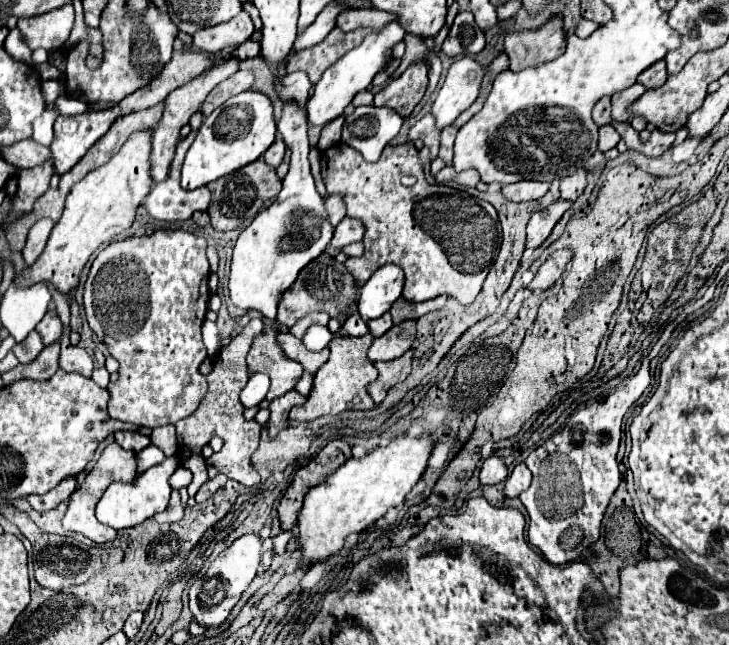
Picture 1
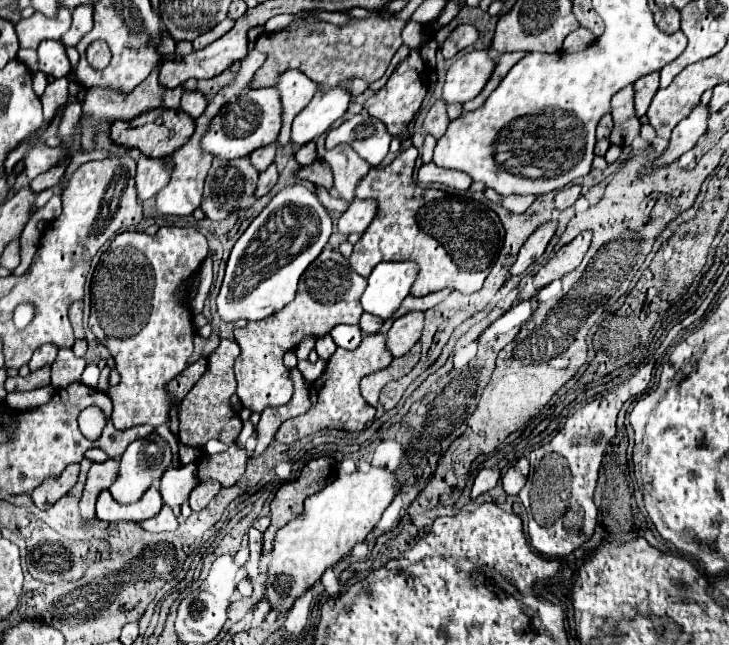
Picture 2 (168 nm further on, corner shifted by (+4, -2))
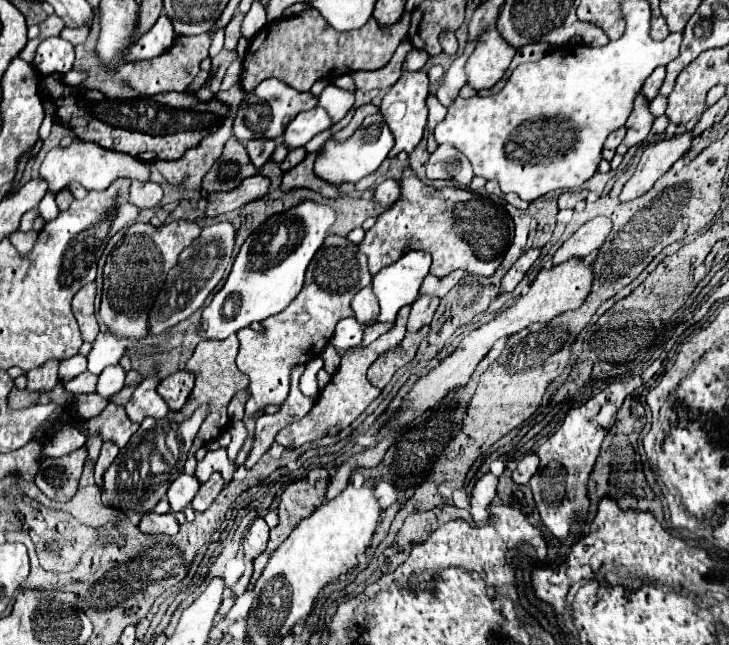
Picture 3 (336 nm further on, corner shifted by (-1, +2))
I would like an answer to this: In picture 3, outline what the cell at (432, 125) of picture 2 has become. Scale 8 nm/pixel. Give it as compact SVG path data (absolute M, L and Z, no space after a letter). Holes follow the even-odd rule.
M467 44L465 52L463 52L459 58L455 58L455 62L451 64L451 68L449 68L447 74L443 76L441 84L437 86L435 96L437 96L437 100L439 100L443 106L449 106L449 104L455 100L455 96L459 94L459 90L463 88L463 84L467 82L465 62L467 62L467 58L471 56L473 46L475 46L475 44Z

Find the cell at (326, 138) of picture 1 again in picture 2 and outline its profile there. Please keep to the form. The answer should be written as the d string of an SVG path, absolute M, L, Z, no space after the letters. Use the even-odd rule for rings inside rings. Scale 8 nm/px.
M308 142L306 146L302 146L298 152L296 152L296 160L302 164L302 166L308 166L316 160L316 142Z

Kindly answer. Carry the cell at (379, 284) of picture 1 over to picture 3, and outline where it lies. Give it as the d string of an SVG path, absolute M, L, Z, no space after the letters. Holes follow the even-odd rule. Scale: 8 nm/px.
M411 250L395 264L373 276L373 292L381 306L381 314L377 318L379 322L393 322L403 306L417 300L419 286L429 274L429 266L431 254Z

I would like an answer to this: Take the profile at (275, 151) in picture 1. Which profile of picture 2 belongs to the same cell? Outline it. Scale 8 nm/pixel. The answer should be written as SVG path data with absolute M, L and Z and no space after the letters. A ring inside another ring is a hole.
M268 144L268 146L258 148L250 154L250 160L258 172L266 170L274 162L274 158L276 158L276 144Z

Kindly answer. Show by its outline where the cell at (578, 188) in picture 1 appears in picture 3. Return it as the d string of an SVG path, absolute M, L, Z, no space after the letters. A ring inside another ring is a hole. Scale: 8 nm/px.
M579 190L579 192L563 192L559 196L559 208L573 208L579 200L585 200L587 190Z

